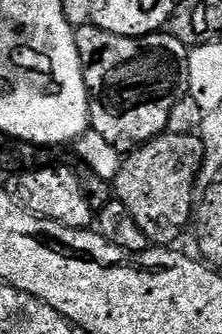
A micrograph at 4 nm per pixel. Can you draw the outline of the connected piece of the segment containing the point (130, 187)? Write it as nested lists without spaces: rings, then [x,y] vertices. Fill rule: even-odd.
[[[199,133],[159,134],[145,146],[131,151],[121,161],[114,183],[115,201],[126,204],[138,228],[146,232],[149,243],[168,248],[189,229],[198,197],[198,175],[204,162],[204,145]]]

